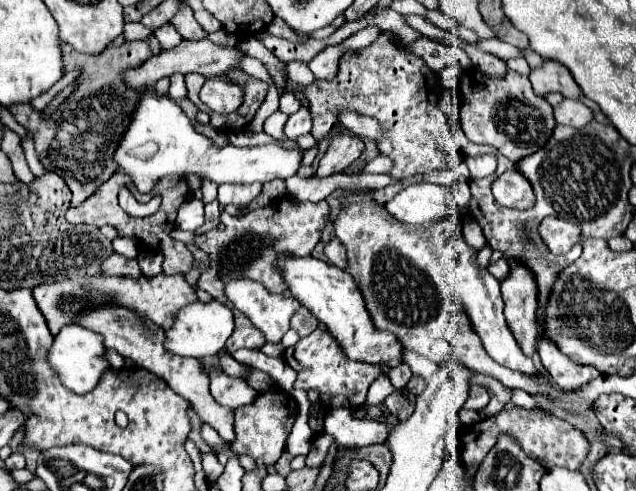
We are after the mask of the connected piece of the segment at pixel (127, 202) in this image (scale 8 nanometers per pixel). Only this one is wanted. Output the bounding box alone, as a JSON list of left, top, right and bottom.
[119,187,161,218]

